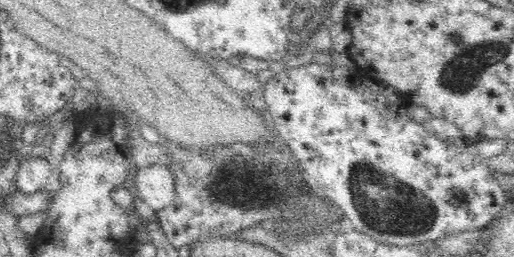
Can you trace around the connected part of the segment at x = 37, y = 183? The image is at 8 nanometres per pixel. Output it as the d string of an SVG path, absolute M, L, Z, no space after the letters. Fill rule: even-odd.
M25 158L18 169L18 175L16 175L19 191L31 194L44 190L52 166L46 158Z

